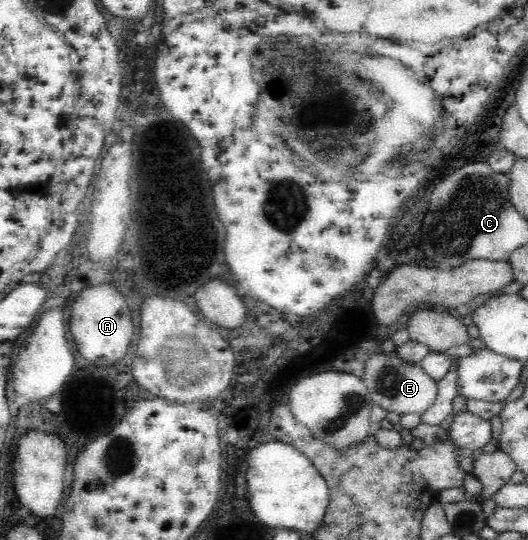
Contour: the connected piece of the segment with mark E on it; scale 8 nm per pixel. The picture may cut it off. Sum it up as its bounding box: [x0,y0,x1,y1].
[362,351,437,414]

